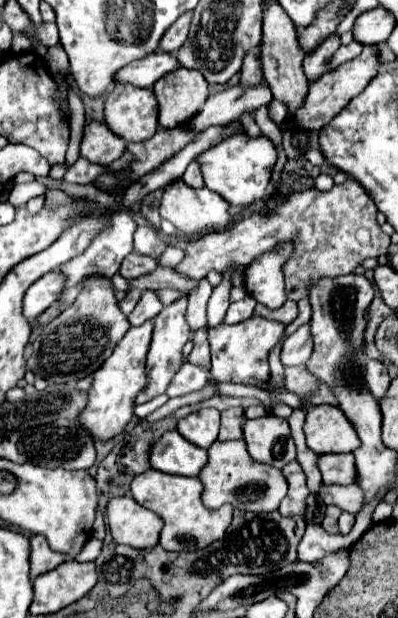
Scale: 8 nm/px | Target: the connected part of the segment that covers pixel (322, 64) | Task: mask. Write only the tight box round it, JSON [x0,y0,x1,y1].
[303,35,341,83]

